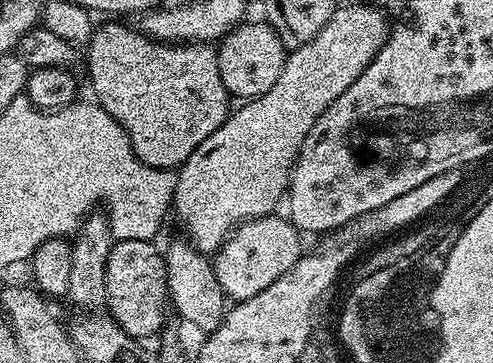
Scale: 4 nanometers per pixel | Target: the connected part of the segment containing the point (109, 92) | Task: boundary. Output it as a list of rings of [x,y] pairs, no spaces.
[[[108,20],[105,26],[97,25],[92,38],[86,43],[88,50],[88,78],[92,81],[95,101],[130,136],[134,152],[147,166],[159,170],[176,170],[184,161],[228,118],[230,95],[222,84],[222,72],[218,72],[216,50],[203,42],[173,44],[148,37],[139,29],[123,26],[123,21]]]

